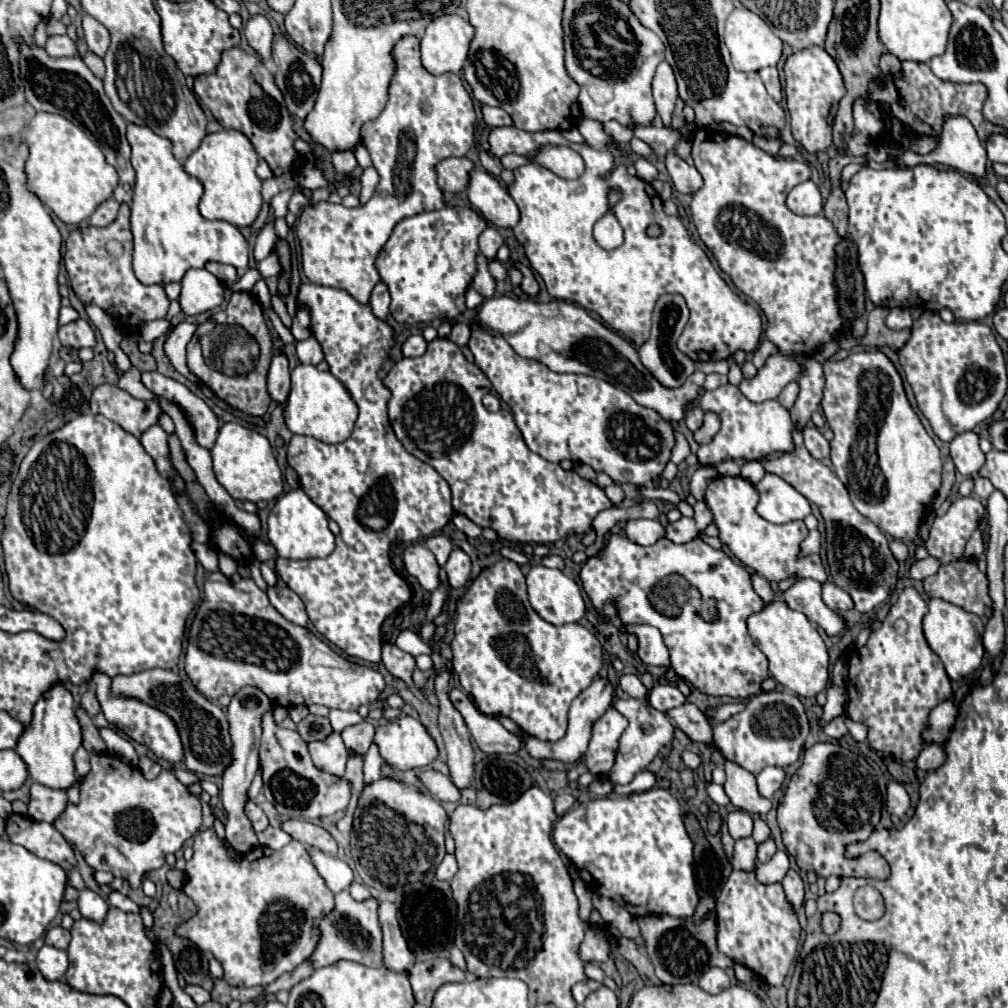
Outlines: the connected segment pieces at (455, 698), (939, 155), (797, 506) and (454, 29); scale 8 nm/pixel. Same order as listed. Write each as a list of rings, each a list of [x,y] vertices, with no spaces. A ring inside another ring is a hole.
[[[450,690],[450,702],[462,714],[472,738],[476,740],[482,752],[504,754],[504,752],[518,752],[522,748],[524,732],[520,730],[520,734],[514,734],[506,730],[498,718],[484,716],[482,712],[478,712],[466,692]]]
[[[950,116],[950,118],[944,120],[944,128],[942,128],[942,136],[940,136],[938,148],[932,154],[919,155],[908,149],[903,154],[894,158],[894,160],[899,168],[913,168],[921,163],[944,164],[944,166],[956,168],[958,172],[962,172],[966,176],[972,176],[976,180],[986,180],[986,164],[988,164],[988,158],[986,158],[984,144],[976,136],[974,126],[966,118],[962,118],[962,116]]]
[[[764,474],[756,484],[756,490],[760,494],[756,512],[772,524],[804,520],[812,512],[810,502],[776,474]]]
[[[446,14],[434,18],[422,36],[422,64],[430,74],[458,74],[466,62],[474,28],[468,20]]]

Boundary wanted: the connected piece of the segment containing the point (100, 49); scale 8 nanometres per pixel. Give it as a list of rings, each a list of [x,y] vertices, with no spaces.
[[[84,14],[82,26],[84,26],[88,50],[94,52],[94,54],[98,54],[98,56],[104,56],[106,50],[108,50],[108,46],[110,46],[110,34],[108,34],[108,30],[98,20],[94,20],[90,14]]]

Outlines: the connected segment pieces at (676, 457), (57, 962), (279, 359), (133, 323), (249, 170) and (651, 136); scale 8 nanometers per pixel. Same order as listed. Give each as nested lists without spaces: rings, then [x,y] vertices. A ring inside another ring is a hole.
[[[674,426],[674,436],[676,436],[676,444],[674,444],[674,448],[672,448],[672,462],[674,462],[674,464],[680,464],[680,462],[684,462],[684,460],[688,458],[690,446],[688,446],[684,434],[678,430],[678,426]]]
[[[44,944],[38,950],[36,964],[38,964],[38,970],[44,974],[46,980],[62,980],[70,962],[68,962],[68,956],[64,950],[58,950],[54,946]]]
[[[278,354],[272,358],[270,374],[268,374],[268,392],[274,402],[284,404],[290,394],[290,370],[288,360],[284,354]]]
[[[128,204],[120,206],[118,218],[104,226],[86,226],[74,230],[66,240],[64,266],[72,282],[72,290],[84,304],[96,304],[106,314],[116,318],[124,330],[138,330],[140,324],[146,324],[156,318],[164,318],[170,306],[170,300],[164,292],[164,284],[144,286],[138,282],[132,270],[132,232],[130,232],[130,208]]]
[[[222,130],[208,134],[200,148],[188,156],[184,170],[196,176],[204,184],[204,196],[200,200],[200,214],[208,220],[224,220],[238,228],[250,226],[262,208],[262,180],[256,176],[258,154],[250,140],[238,130]]]
[[[652,124],[636,126],[634,128],[634,136],[644,140],[654,150],[656,156],[666,156],[666,152],[672,150],[672,146],[676,146],[678,140],[680,140],[678,130],[672,130],[672,128],[666,128],[666,126],[656,128]]]

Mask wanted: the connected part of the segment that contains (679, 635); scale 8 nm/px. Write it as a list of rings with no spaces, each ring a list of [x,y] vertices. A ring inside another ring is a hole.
[[[614,534],[610,536],[610,542],[598,556],[588,558],[588,562],[582,566],[580,578],[588,598],[592,600],[598,612],[602,612],[606,600],[612,600],[618,608],[622,624],[656,626],[662,632],[664,644],[670,650],[674,672],[680,678],[688,680],[696,690],[704,694],[732,696],[732,698],[750,698],[762,692],[762,682],[768,678],[768,658],[748,636],[746,618],[754,612],[760,612],[764,608],[764,602],[752,588],[750,572],[742,564],[736,564],[724,550],[716,550],[706,542],[702,542],[700,538],[694,538],[692,542],[686,544],[674,544],[666,538],[660,538],[654,546],[638,546],[630,542],[626,536]],[[670,576],[682,576],[688,582],[686,586],[688,590],[684,592],[684,584],[658,584]],[[690,588],[700,596],[700,600],[692,600]]]

